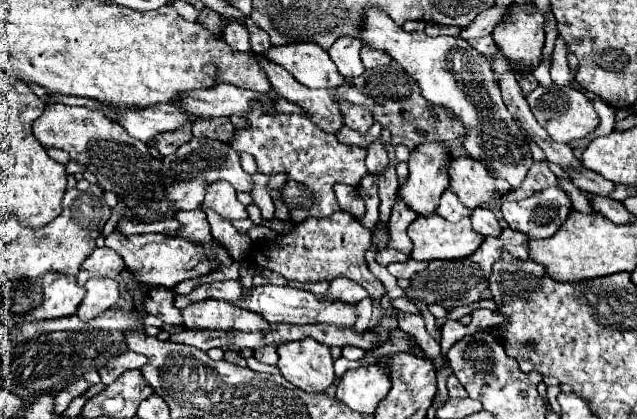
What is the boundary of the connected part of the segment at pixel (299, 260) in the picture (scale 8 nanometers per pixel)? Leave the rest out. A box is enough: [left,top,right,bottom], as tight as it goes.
[249,210,385,298]

